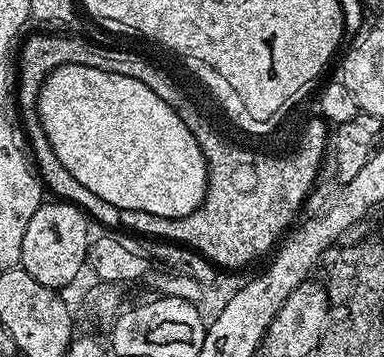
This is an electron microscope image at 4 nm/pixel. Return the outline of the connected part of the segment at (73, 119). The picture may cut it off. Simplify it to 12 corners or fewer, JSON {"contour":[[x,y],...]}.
{"contour":[[47,75],[59,163],[127,211],[191,215],[209,168],[139,77]]}

